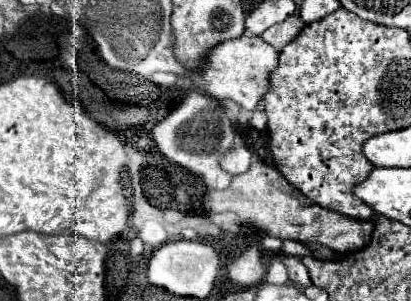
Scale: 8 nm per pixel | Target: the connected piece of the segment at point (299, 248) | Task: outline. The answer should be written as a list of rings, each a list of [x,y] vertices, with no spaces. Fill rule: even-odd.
[[[284,241],[284,253],[286,255],[294,255],[294,257],[304,257],[304,255],[312,255],[308,251],[308,247],[300,241]]]

